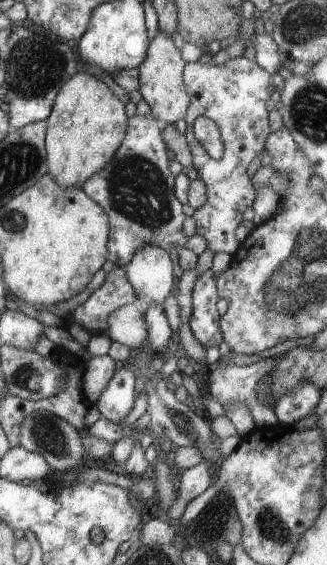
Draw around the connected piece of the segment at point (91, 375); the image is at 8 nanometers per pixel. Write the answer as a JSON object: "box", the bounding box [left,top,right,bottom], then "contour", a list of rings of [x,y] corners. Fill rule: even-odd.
{"box":[81,354,116,405],"contour":[[[107,354],[89,356],[86,359],[85,368],[81,375],[81,390],[89,405],[95,403],[116,371],[114,362]]]}

